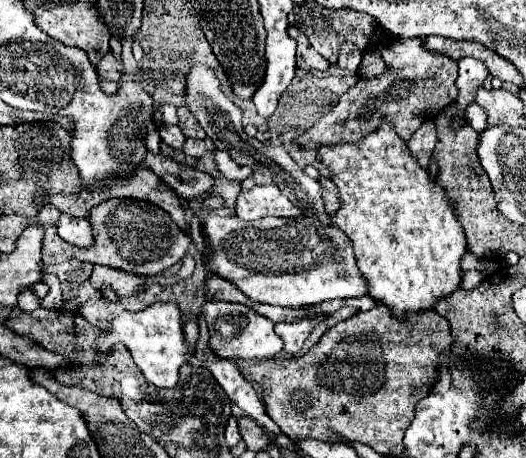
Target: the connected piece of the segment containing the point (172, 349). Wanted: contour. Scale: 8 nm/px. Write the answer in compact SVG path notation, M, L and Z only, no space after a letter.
M156 303L154 307L138 313L122 311L112 319L112 325L106 331L106 335L96 341L97 351L112 353L114 345L118 345L118 335L124 335L124 347L132 353L132 359L144 373L144 377L148 377L148 381L154 383L156 387L172 389L178 383L180 367L194 359L194 351L188 349L184 341L182 319L176 303Z

